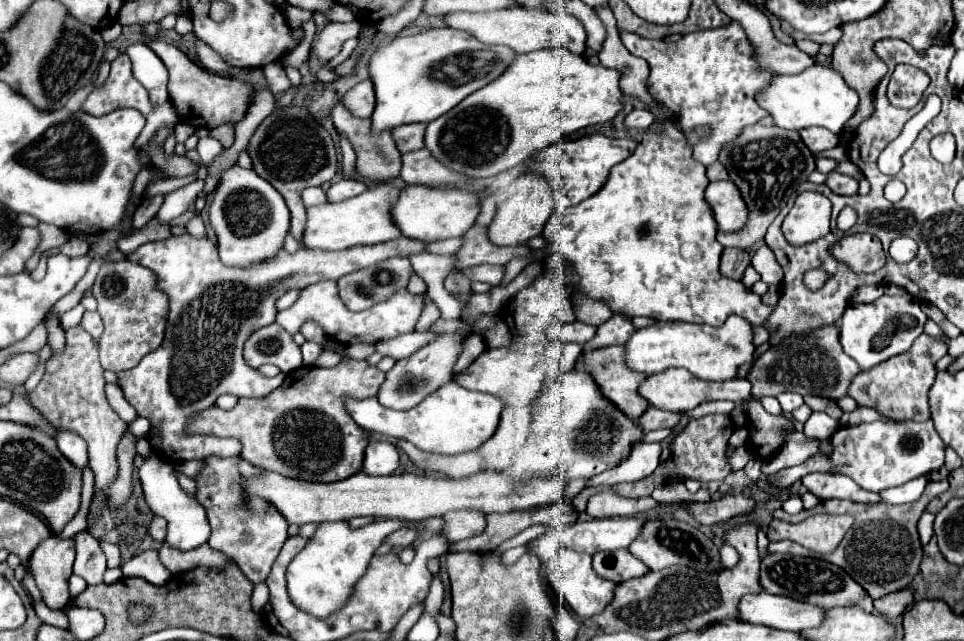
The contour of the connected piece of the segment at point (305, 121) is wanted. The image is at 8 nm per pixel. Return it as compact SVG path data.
M280 107L256 129L248 145L248 155L252 157L254 171L284 197L292 213L290 235L302 245L306 207L300 195L306 187L322 185L336 175L336 149L330 135L312 119L306 107Z

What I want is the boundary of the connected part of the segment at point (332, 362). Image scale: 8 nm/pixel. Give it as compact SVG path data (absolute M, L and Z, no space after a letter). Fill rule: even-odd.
M324 350L318 359L316 359L316 367L330 368L337 365L341 361L341 356L333 350Z

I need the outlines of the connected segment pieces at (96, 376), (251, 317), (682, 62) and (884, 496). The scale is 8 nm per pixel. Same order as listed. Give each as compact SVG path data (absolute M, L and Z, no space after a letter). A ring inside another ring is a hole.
M78 325L78 327L70 327L66 331L66 345L60 353L54 353L48 361L46 361L46 371L44 377L40 379L38 387L30 393L30 403L54 425L54 427L62 427L62 429L72 429L76 431L88 445L88 467L94 471L96 477L96 499L92 501L92 517L88 519L90 523L94 519L100 519L100 509L106 505L106 487L114 481L116 473L118 473L118 465L116 465L116 445L120 441L120 437L128 431L128 423L124 423L116 411L108 405L106 395L104 395L104 369L98 361L98 349L94 349L94 341L92 337Z
M188 233L138 247L128 259L158 275L158 289L170 295L170 315L164 343L148 353L138 367L118 373L118 379L126 401L138 415L150 419L152 427L160 427L162 437L156 441L158 453L172 463L212 455L240 455L240 441L236 441L236 449L232 449L232 441L228 439L188 433L186 423L192 415L212 407L224 393L236 397L266 397L278 387L278 381L284 381L282 373L272 379L264 377L258 369L246 365L242 357L246 339L274 321L276 299L290 289L304 289L322 279L338 279L390 257L416 255L426 251L426 247L426 241L398 237L386 245L356 245L344 251L298 249L290 255L282 249L274 259L250 269L222 265L218 249L210 239L196 239Z
M730 21L718 29L688 33L678 43L642 39L628 31L620 31L620 39L632 55L646 59L650 67L646 81L648 93L676 115L682 131L694 131L698 127L710 129L710 135L694 145L694 159L700 163L714 163L722 145L734 141L744 127L768 117L766 109L758 107L756 95L766 89L774 75L758 65L754 45L748 41L738 21Z
M918 477L914 481L908 481L902 487L882 489L882 491L878 491L878 495L880 495L880 501L884 501L884 503L894 503L894 505L896 503L910 503L922 495L926 483L928 483L926 477Z

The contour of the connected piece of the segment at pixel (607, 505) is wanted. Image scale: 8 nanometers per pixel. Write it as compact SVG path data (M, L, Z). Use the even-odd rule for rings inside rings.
M602 491L590 497L586 513L592 519L606 519L606 517L630 517L636 513L646 513L656 509L662 503L656 503L652 497L642 499L626 499L612 491Z

